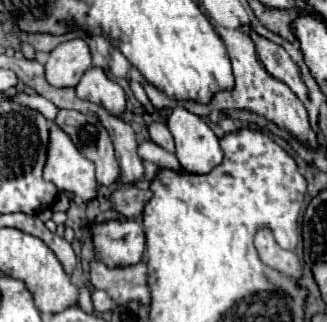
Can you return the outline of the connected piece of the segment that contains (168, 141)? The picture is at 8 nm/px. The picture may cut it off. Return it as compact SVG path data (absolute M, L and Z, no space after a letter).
M156 121L156 123L150 125L148 131L150 131L150 137L152 137L152 141L156 145L160 145L162 149L174 153L174 139L172 139L172 135L170 135L170 131L168 131L168 127L164 123L158 123Z

